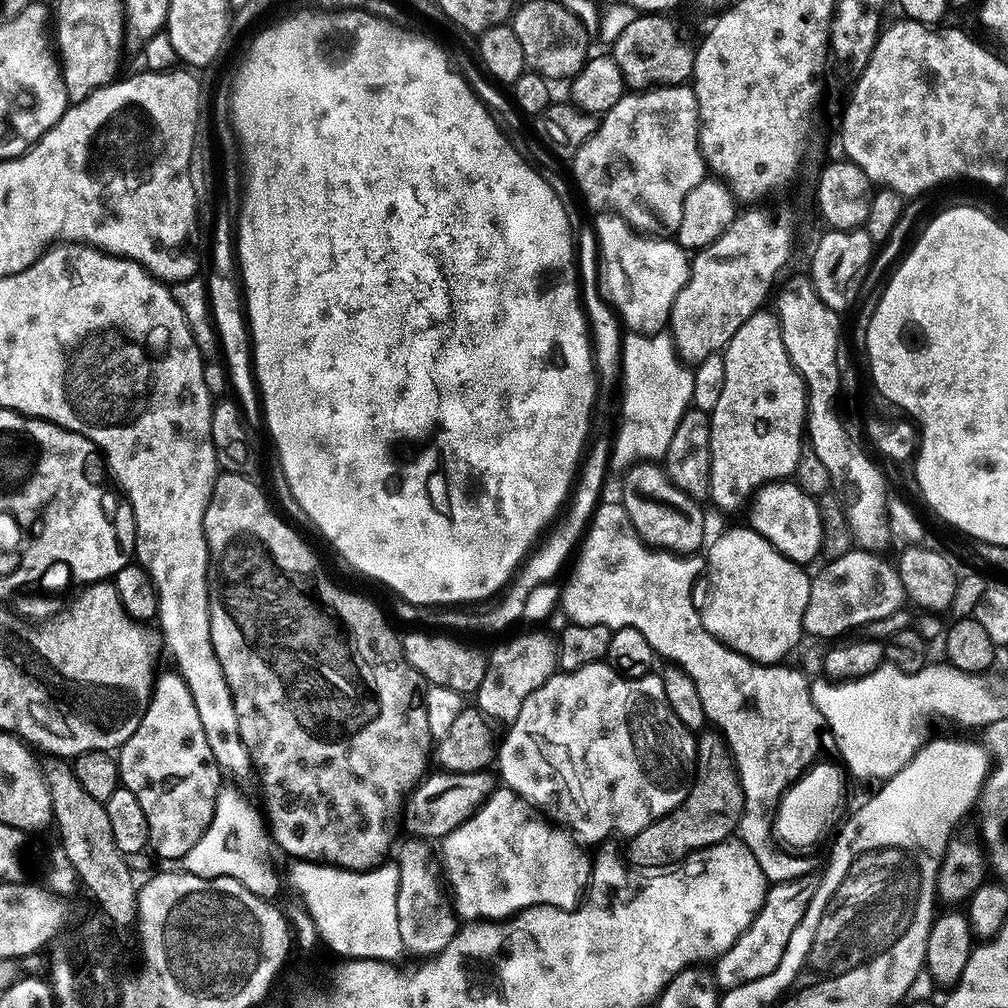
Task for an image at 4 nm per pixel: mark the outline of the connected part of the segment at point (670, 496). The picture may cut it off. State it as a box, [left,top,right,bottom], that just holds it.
[622,462,704,554]

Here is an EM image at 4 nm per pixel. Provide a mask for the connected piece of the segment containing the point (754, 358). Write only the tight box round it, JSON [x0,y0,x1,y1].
[708,310,808,512]

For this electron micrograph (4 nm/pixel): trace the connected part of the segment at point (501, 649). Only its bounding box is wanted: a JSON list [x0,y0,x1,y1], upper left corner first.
[474,630,557,722]

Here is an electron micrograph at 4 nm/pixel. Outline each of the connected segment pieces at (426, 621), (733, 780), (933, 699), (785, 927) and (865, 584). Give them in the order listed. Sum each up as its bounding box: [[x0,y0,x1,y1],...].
[[399,438,611,634],[627,730,744,870],[812,663,954,780],[714,874,817,989],[804,550,906,641]]

